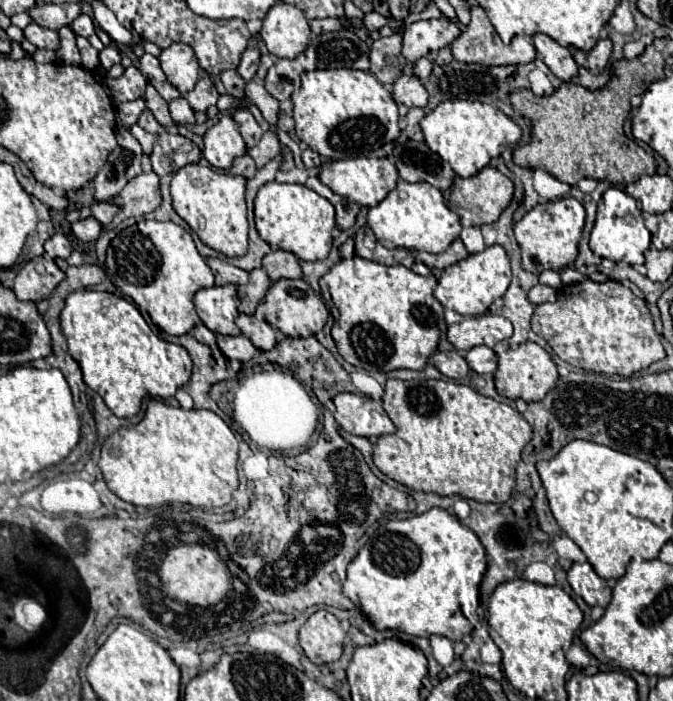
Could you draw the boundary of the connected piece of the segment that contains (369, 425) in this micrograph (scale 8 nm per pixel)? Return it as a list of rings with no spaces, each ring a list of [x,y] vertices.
[[[340,393],[334,397],[336,423],[360,437],[380,437],[386,433],[394,433],[396,427],[382,409],[382,405],[366,395],[354,395],[354,393]]]

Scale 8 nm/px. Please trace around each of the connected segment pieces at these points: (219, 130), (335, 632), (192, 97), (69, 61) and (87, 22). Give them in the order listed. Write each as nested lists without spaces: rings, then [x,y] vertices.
[[[222,117],[208,133],[204,135],[204,151],[202,155],[214,169],[228,171],[236,157],[246,153],[246,145],[238,133],[238,125],[234,125],[232,117]]]
[[[326,609],[312,613],[298,633],[300,647],[306,657],[316,663],[332,663],[338,661],[344,647],[344,631],[340,621]]]
[[[202,77],[196,83],[196,87],[186,95],[186,99],[188,99],[188,103],[190,103],[194,113],[202,113],[202,111],[208,111],[210,107],[216,105],[218,91],[216,91],[216,87],[214,87],[210,77]]]
[[[62,27],[60,29],[60,39],[62,39],[62,45],[56,51],[56,59],[60,63],[66,63],[66,65],[78,65],[80,63],[80,53],[78,53],[72,29],[70,27]]]
[[[80,15],[74,23],[72,23],[72,29],[74,33],[82,35],[82,37],[90,37],[94,33],[94,23],[92,23],[92,17],[90,15]]]

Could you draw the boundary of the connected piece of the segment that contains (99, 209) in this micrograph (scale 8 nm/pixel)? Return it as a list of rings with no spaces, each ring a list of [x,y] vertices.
[[[94,203],[94,205],[90,207],[90,211],[92,211],[92,217],[94,217],[102,227],[106,227],[106,225],[114,219],[114,215],[118,213],[118,207],[114,207],[114,205],[110,205],[110,203]]]

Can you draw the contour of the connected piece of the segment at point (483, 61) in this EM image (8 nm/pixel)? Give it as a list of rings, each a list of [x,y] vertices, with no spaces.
[[[472,5],[470,7],[470,17],[472,19],[470,19],[468,27],[450,43],[450,51],[452,51],[452,55],[454,55],[456,61],[462,61],[462,63],[480,63],[480,65],[486,65],[486,67],[494,67],[494,65],[530,63],[530,61],[536,59],[536,49],[534,49],[530,37],[516,35],[510,41],[510,45],[504,45],[480,5]]]

